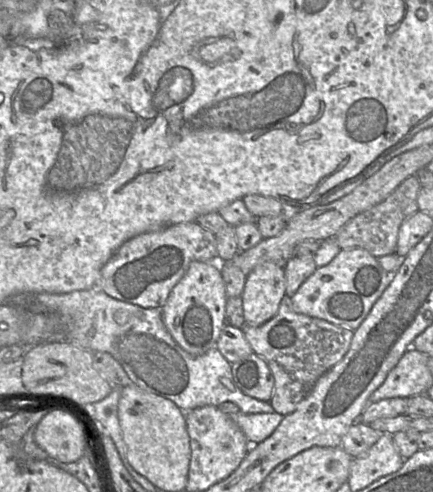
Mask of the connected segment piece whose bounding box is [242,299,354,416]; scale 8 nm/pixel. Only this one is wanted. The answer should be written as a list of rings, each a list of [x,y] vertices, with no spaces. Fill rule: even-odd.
[[[288,299],[270,320],[257,327],[245,325],[242,330],[253,352],[266,361],[273,373],[274,392],[270,404],[282,416],[295,411],[318,379],[342,360],[354,334],[346,327],[294,312]]]

